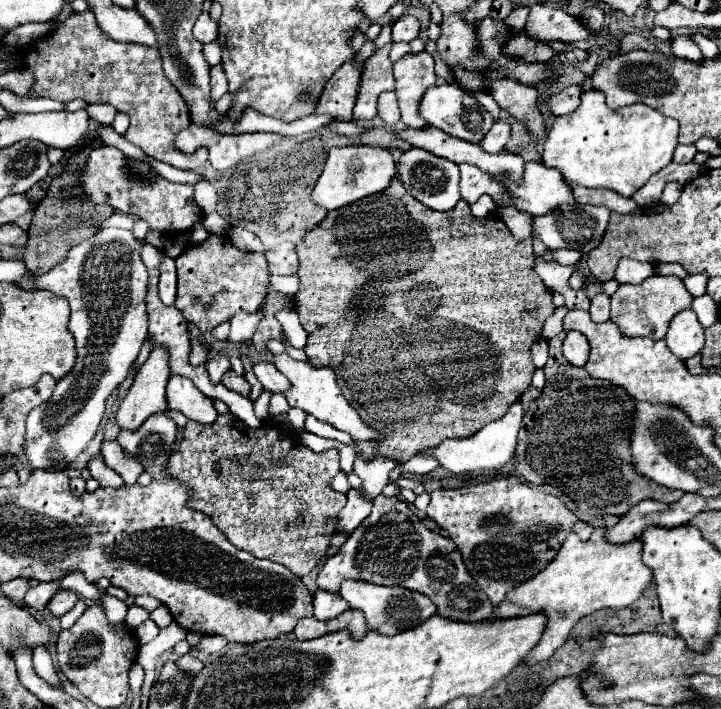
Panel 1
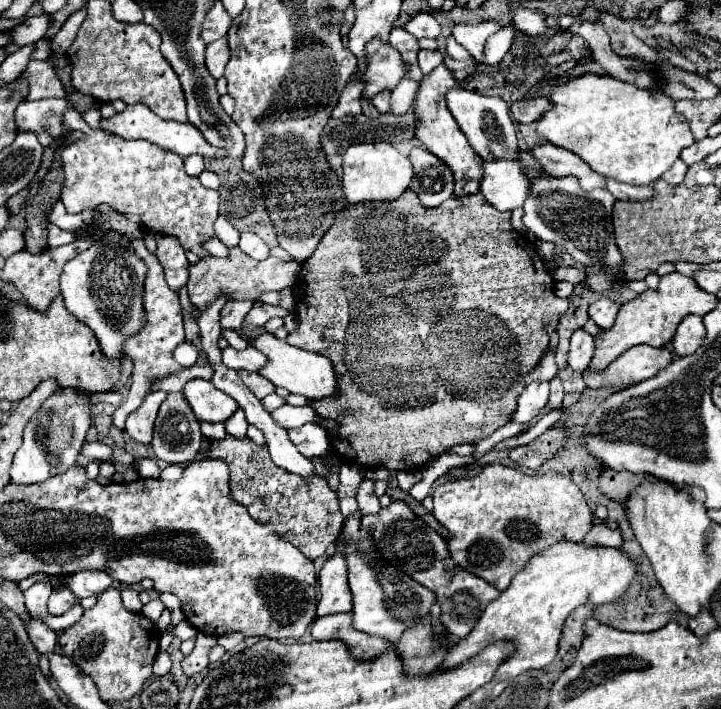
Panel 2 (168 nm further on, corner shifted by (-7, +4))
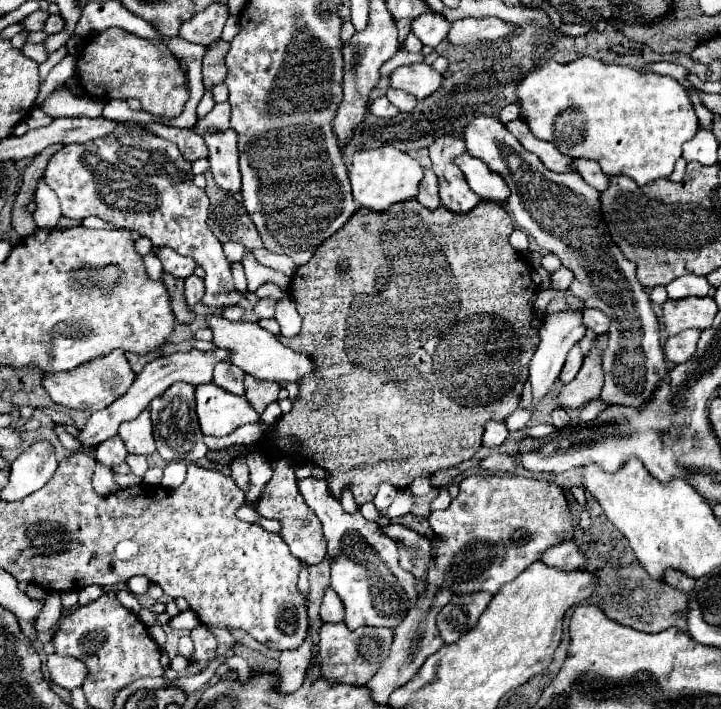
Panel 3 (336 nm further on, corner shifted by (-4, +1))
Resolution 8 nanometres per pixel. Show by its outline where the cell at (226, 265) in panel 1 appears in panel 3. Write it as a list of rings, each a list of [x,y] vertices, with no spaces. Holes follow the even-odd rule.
[[[191,275],[185,279],[185,301],[187,305],[195,305],[203,299],[205,287],[203,287],[203,279],[197,275]]]

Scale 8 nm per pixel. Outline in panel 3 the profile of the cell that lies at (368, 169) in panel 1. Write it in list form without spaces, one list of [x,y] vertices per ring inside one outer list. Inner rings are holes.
[[[395,147],[365,149],[353,155],[349,179],[353,187],[353,197],[361,207],[367,207],[371,211],[387,211],[395,203],[413,201],[417,197],[419,183],[423,179],[423,167],[413,157]]]

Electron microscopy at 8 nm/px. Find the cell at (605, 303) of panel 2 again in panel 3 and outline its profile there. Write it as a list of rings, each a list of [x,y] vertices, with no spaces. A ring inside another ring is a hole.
[[[583,309],[583,321],[597,335],[603,335],[609,331],[609,317],[597,309]]]

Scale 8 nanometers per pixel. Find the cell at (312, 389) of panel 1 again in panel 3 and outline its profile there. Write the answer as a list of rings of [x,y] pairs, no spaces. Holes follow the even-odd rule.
[[[205,315],[205,321],[209,329],[213,331],[213,345],[229,351],[231,353],[229,361],[241,367],[247,375],[253,375],[263,381],[295,381],[297,383],[307,373],[315,371],[315,363],[309,355],[303,355],[285,347],[277,337],[273,337],[269,331],[259,327],[257,323],[229,321],[217,315]]]

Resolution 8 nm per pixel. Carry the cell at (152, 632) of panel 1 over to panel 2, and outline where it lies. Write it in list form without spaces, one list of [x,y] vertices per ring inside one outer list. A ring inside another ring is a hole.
[[[182,620],[180,624],[176,624],[174,628],[164,628],[164,630],[160,630],[160,634],[164,634],[164,632],[172,632],[172,636],[176,636],[176,638],[180,638],[180,640],[186,640],[186,638],[194,638],[196,634],[198,634],[198,630],[194,628],[194,626],[190,626],[186,620]]]

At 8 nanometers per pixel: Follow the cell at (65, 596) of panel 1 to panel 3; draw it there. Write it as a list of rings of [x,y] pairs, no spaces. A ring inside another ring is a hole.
[[[53,593],[53,595],[49,595],[45,607],[41,609],[41,613],[35,621],[35,629],[39,633],[41,631],[51,631],[57,625],[59,617],[61,617],[61,597],[59,597],[59,593]]]

